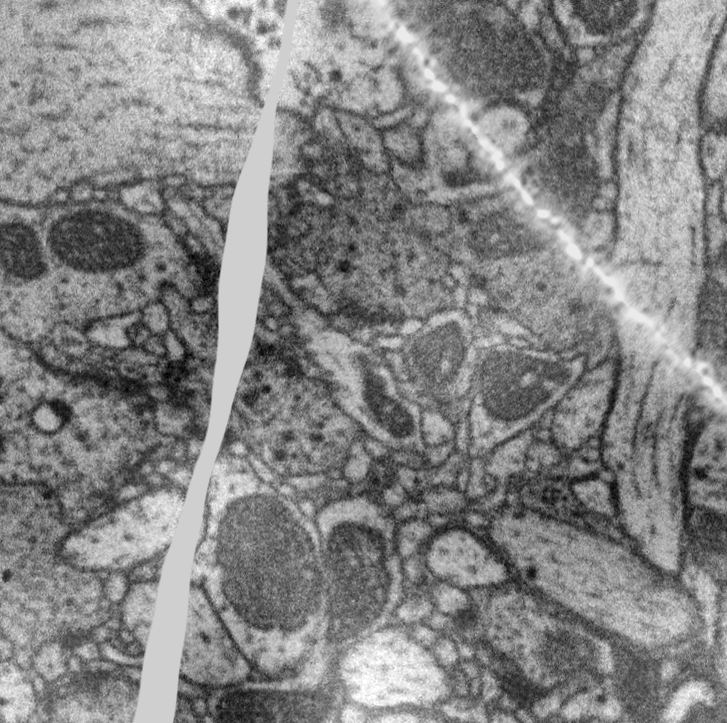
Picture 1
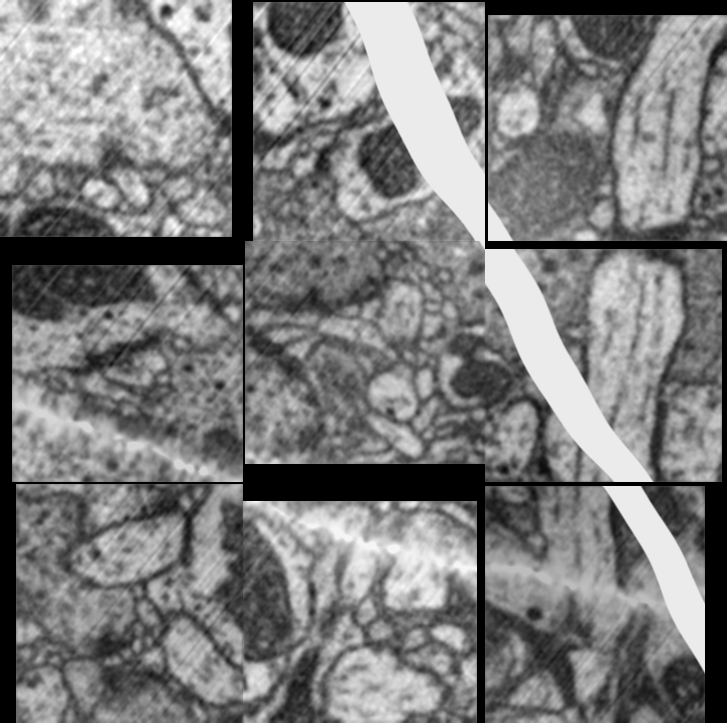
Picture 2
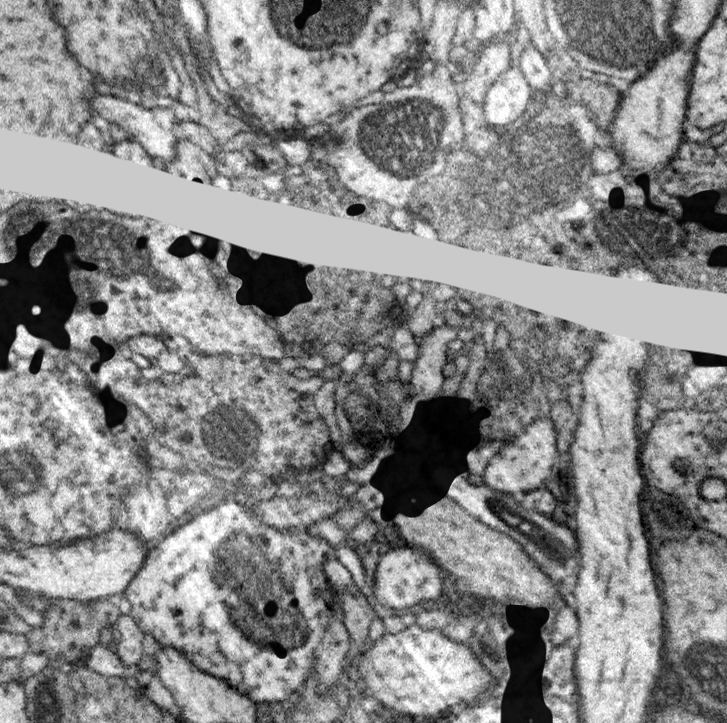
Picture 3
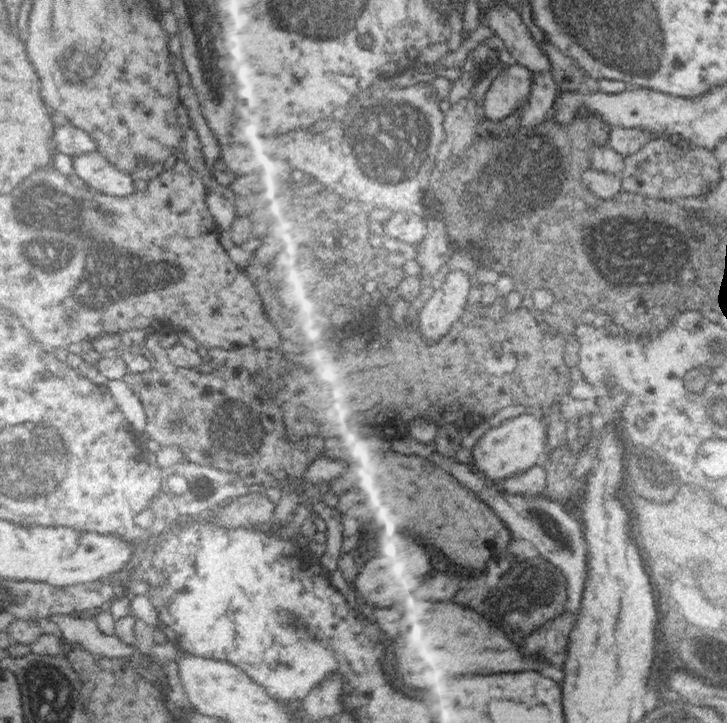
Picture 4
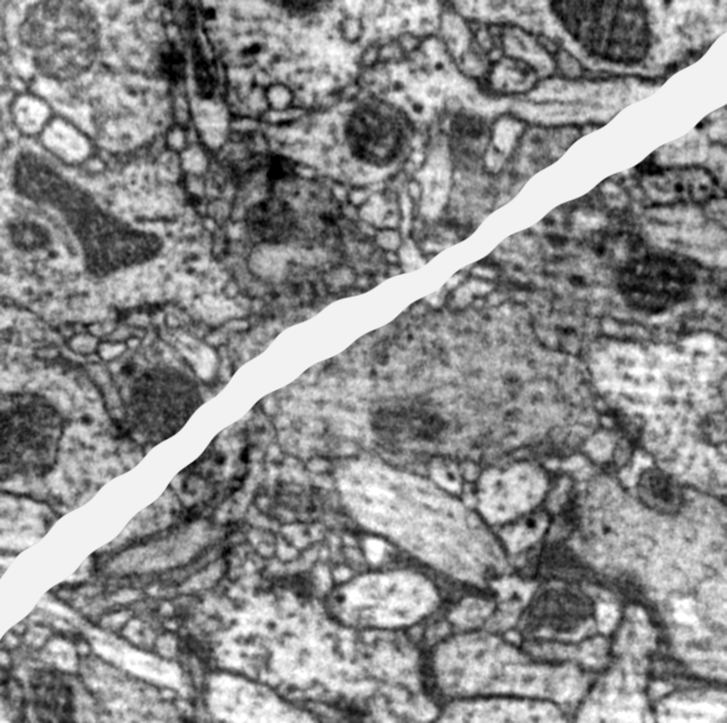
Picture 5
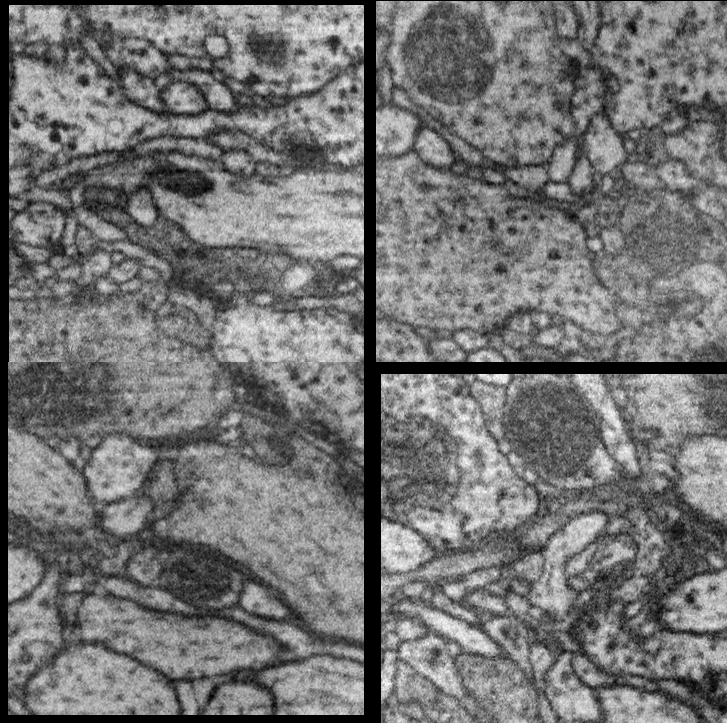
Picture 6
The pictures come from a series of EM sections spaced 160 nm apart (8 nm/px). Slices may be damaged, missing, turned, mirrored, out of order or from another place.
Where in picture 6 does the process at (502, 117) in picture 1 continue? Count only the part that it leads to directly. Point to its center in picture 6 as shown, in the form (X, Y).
(184, 99)

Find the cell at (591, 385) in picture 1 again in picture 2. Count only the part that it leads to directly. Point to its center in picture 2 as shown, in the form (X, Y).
(511, 450)

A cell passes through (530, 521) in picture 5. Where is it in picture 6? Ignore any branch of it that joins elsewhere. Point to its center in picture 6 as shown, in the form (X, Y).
(121, 518)

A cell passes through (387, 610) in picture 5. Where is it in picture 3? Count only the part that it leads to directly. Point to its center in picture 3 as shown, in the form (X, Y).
(403, 579)

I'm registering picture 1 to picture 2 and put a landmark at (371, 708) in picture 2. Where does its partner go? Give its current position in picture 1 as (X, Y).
(412, 688)

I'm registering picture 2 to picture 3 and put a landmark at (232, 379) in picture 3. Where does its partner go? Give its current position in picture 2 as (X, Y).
(224, 389)

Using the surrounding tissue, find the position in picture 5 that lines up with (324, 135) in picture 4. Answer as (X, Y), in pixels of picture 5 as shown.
(310, 124)

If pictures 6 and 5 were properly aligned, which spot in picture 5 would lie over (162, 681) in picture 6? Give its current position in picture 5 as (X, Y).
(536, 712)

